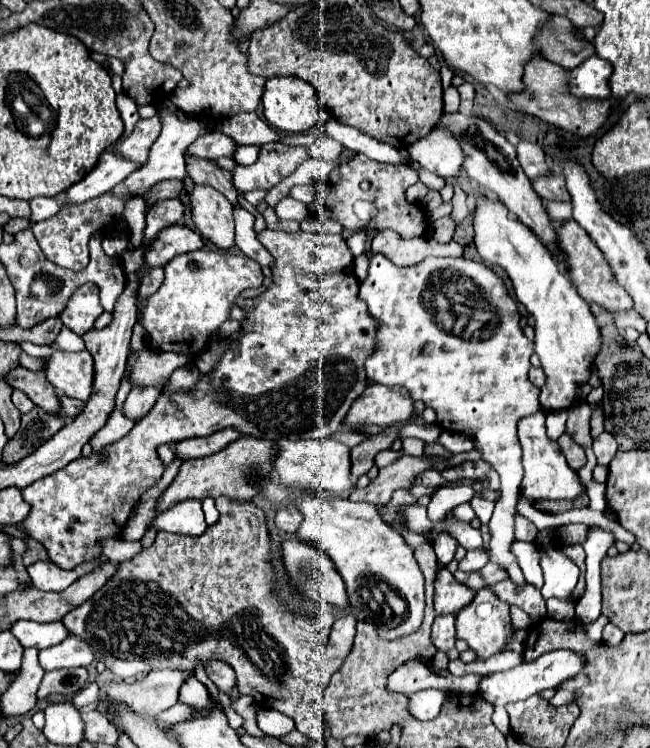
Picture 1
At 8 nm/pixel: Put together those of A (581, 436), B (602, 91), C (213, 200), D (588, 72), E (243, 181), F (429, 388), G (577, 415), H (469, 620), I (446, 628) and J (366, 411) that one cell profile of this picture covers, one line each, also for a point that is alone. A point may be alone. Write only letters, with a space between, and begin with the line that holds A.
A G
B D
C
E
F
H
I
J

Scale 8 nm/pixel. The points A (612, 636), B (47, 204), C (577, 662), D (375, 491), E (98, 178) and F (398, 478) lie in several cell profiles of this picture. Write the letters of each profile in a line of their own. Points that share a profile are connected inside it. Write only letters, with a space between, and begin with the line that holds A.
A
B
C
D F
E

